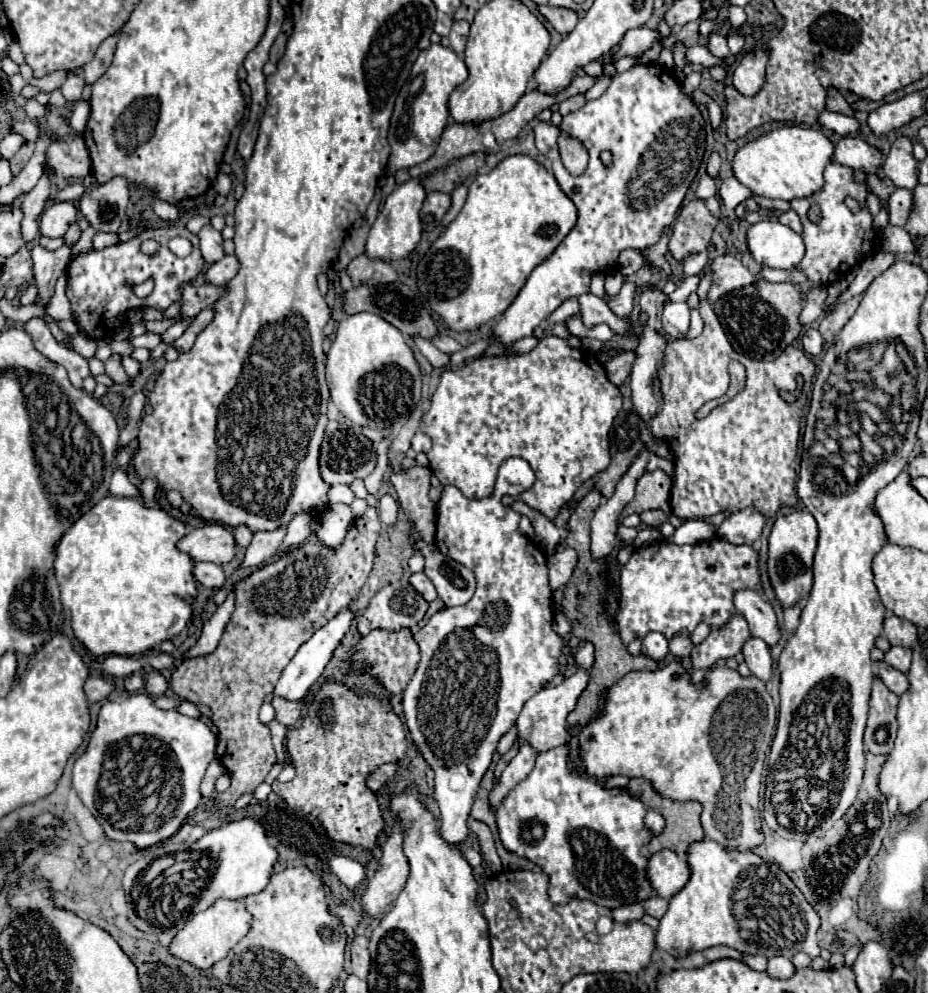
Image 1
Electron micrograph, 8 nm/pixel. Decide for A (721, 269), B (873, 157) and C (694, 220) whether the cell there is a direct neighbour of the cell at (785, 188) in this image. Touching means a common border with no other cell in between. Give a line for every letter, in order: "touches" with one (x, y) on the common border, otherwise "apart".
A: apart
B: touches (835, 150)
C: apart

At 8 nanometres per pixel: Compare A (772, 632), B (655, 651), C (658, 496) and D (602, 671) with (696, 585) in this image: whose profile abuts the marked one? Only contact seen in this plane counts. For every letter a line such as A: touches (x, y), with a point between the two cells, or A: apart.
A: touches (735, 593)
B: touches (656, 632)
C: apart
D: touches (615, 617)

